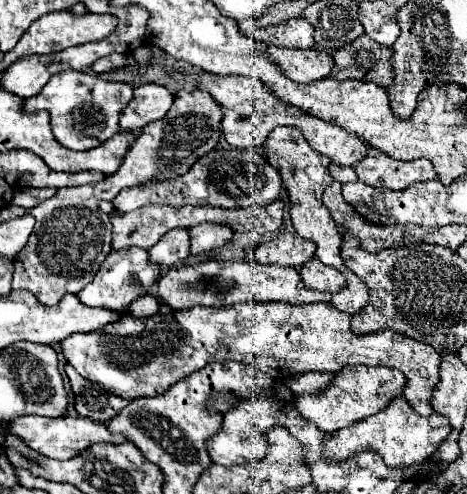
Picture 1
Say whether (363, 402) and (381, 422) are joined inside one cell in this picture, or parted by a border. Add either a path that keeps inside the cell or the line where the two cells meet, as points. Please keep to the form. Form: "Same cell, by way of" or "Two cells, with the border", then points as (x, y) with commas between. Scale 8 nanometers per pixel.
Two cells, with the border (348, 427), (358, 421), (363, 421), (366, 417), (370, 417), (370, 415), (376, 415), (376, 413), (383, 411), (396, 397)

